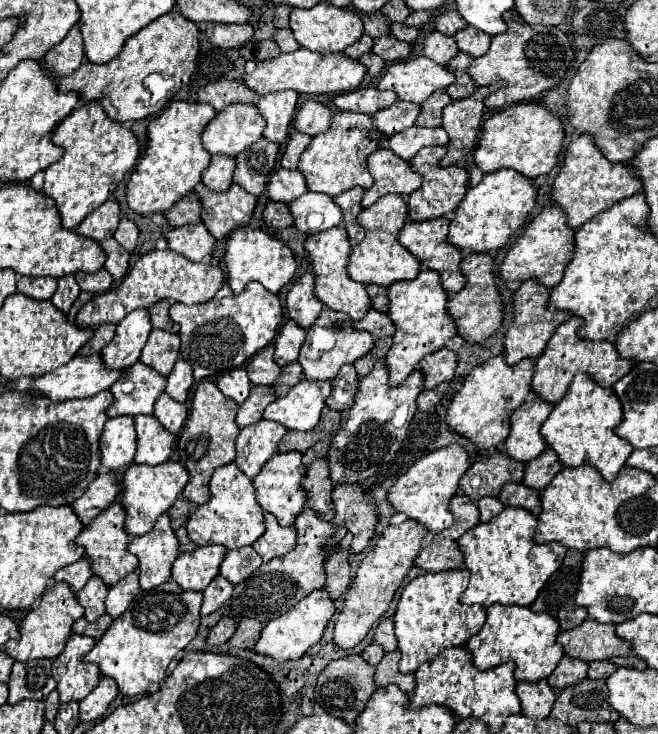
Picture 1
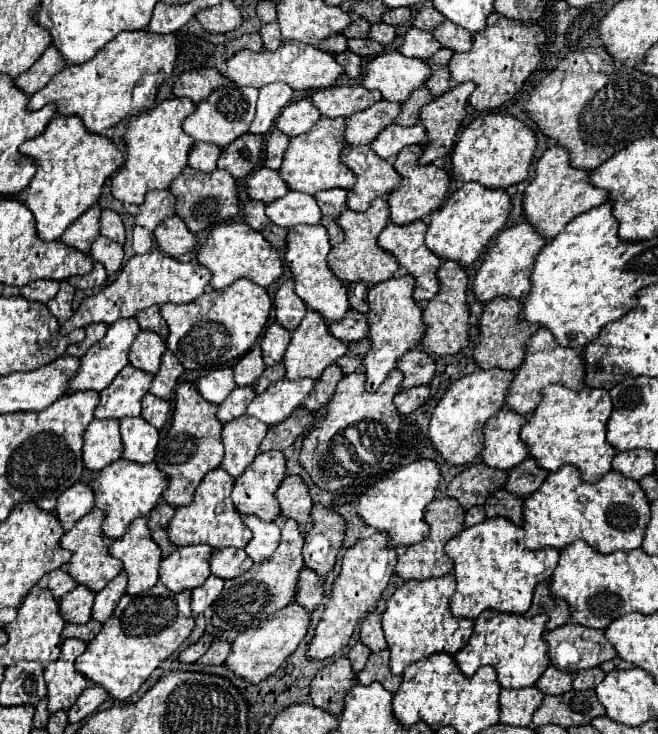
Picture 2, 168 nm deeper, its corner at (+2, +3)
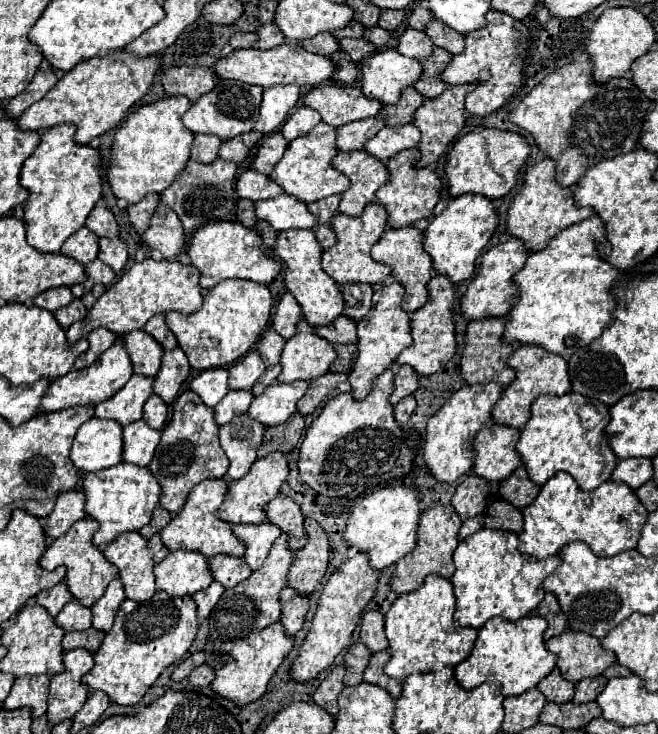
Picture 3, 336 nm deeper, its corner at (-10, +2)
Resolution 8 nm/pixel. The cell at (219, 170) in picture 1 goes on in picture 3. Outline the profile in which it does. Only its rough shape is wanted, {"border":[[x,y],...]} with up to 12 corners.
{"border":[[196,134],[192,160],[212,164],[218,160],[220,138]]}

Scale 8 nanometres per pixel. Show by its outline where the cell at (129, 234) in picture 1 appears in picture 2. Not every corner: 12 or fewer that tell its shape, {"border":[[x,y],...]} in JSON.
{"border":[[112,209],[100,213],[100,235],[124,245],[124,225]]}

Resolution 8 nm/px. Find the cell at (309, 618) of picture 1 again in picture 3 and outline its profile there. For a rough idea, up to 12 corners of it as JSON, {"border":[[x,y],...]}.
{"border":[[280,622],[206,654],[214,692],[258,700],[294,648]]}

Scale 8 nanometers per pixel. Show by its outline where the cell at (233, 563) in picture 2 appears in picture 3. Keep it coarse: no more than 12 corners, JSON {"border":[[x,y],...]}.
{"border":[[218,554],[210,562],[214,580],[232,588],[252,570],[242,556]]}

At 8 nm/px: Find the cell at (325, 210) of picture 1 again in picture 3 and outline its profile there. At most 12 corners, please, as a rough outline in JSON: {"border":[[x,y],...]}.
{"border":[[282,194],[256,202],[274,230],[316,228],[308,204]]}

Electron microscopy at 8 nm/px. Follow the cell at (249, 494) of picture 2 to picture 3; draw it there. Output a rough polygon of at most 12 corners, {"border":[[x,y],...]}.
{"border":[[282,452],[230,484],[220,518],[260,524],[288,478]]}

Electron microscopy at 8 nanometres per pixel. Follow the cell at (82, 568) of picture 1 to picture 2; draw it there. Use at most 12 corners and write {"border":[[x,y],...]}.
{"border":[[64,569],[44,575],[38,587],[60,601],[78,583]]}

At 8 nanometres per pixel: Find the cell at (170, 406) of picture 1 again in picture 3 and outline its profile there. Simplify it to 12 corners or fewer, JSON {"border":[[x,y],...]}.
{"border":[[152,394],[142,418],[156,430],[164,430],[168,406]]}

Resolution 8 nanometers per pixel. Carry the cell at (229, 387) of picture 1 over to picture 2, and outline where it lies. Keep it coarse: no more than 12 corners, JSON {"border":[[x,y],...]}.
{"border":[[230,367],[194,381],[200,395],[220,405],[236,387]]}

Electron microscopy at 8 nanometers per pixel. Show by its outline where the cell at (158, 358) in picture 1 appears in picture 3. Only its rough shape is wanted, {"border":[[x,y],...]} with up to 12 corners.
{"border":[[144,330],[126,334],[134,372],[154,378],[164,348]]}

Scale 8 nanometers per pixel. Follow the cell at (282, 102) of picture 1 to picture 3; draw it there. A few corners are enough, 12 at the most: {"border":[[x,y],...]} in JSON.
{"border":[[300,86],[264,90],[254,130],[276,132],[300,98]]}

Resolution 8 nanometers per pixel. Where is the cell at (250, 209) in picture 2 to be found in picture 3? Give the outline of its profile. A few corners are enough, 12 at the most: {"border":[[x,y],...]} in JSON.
{"border":[[238,200],[236,220],[254,228],[258,218],[252,200]]}

